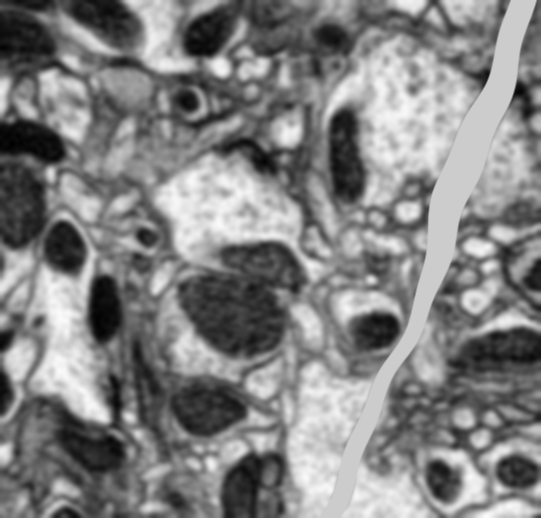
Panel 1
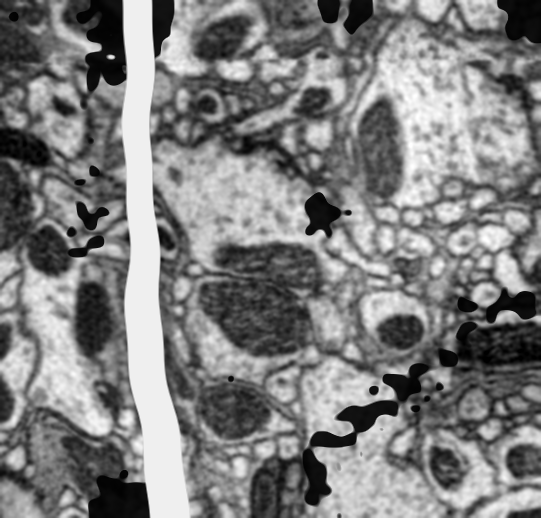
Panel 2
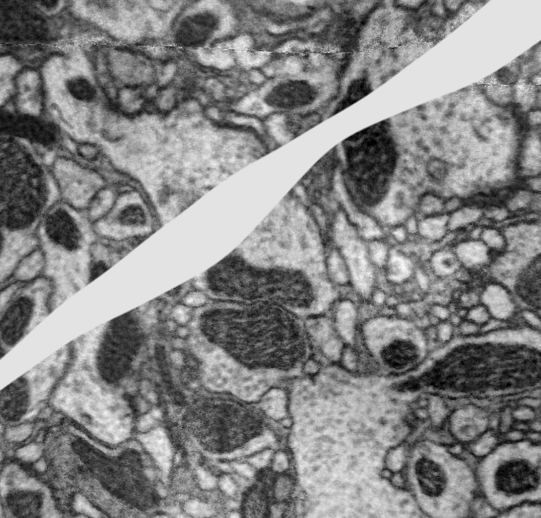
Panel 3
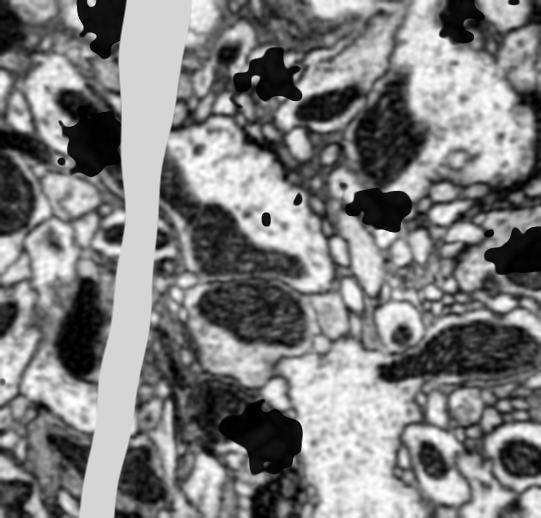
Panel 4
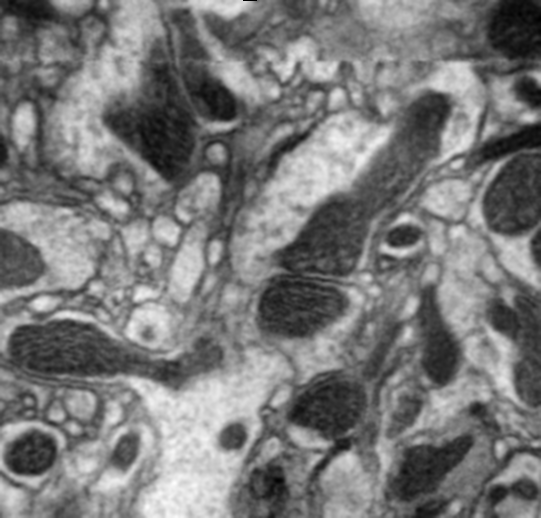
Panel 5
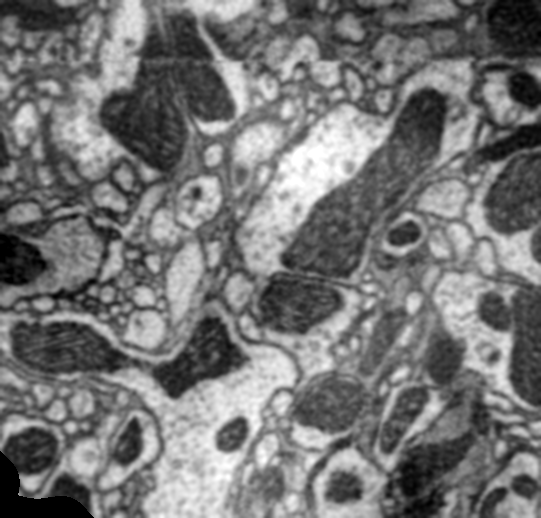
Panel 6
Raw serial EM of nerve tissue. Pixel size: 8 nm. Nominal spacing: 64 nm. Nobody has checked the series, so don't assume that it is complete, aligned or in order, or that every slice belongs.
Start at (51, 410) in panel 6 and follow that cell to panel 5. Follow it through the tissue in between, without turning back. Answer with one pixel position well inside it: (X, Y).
(55, 413)

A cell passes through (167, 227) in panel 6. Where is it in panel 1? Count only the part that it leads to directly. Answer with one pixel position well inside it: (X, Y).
(351, 247)

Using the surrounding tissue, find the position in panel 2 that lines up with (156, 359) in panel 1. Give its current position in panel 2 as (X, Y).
(185, 363)

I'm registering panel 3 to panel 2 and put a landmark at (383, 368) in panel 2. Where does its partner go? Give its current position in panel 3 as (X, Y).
(379, 387)

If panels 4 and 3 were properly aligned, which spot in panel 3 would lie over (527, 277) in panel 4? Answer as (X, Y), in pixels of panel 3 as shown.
(535, 295)

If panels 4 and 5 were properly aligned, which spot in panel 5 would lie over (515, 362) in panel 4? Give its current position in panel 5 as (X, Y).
(29, 361)

